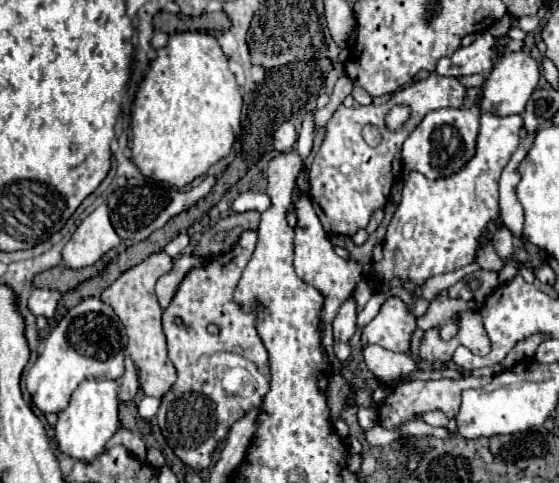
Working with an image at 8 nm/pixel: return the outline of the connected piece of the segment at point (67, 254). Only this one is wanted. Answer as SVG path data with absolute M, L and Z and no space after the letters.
M99 205L89 213L83 223L75 229L67 245L63 247L63 263L71 269L93 265L103 253L119 245L119 237L111 227L107 205Z

